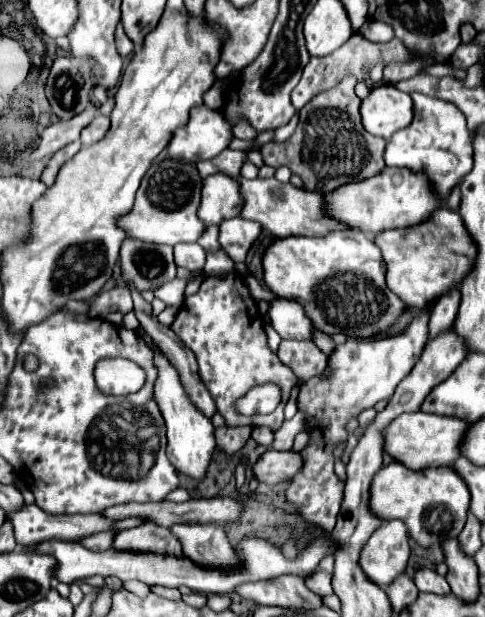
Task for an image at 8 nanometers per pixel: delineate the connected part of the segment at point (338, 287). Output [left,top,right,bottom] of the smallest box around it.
[262,229,406,339]

